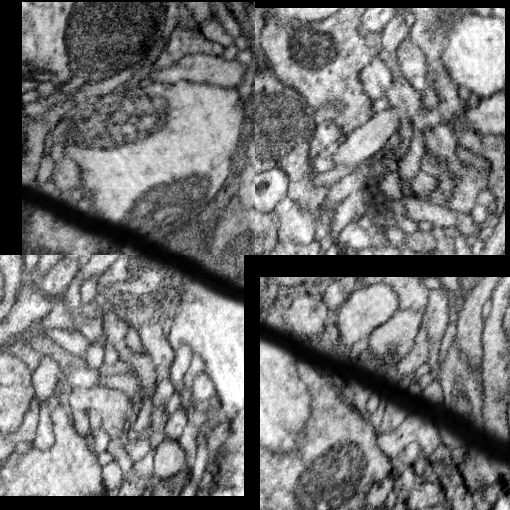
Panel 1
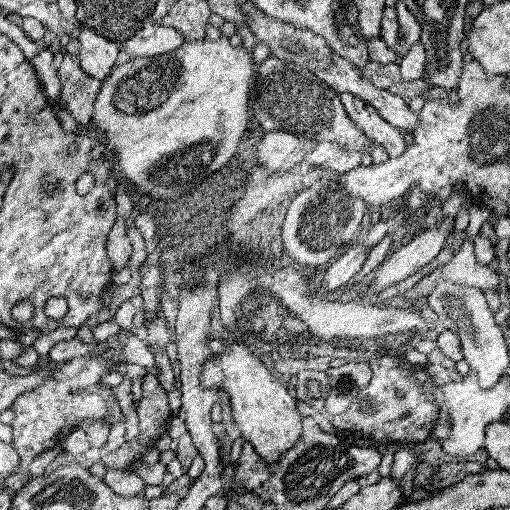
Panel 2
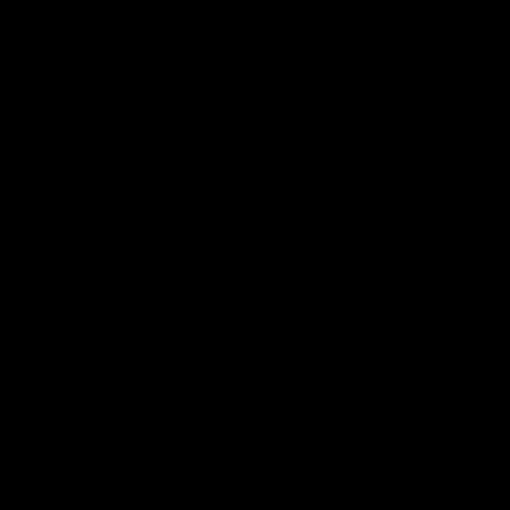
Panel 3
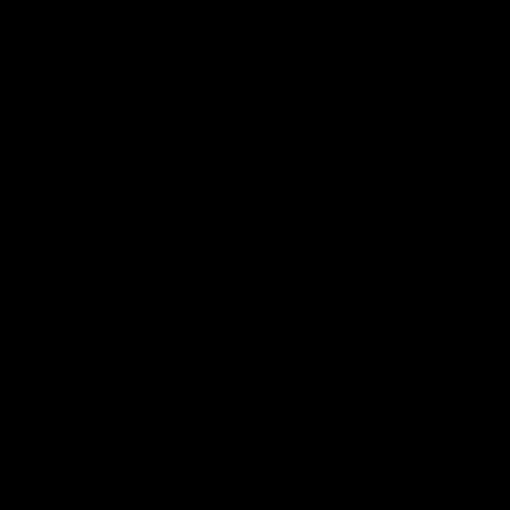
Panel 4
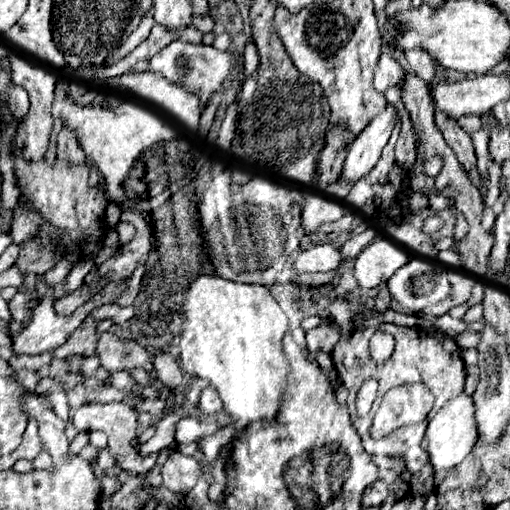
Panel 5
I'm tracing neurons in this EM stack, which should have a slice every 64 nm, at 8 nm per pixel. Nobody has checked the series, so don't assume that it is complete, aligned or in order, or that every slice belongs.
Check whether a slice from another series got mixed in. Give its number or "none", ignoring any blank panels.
none

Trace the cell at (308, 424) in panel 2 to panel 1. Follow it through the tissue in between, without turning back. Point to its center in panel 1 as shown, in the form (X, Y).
(285, 500)

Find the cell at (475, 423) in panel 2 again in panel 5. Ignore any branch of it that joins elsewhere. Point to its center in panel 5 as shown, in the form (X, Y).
(449, 440)

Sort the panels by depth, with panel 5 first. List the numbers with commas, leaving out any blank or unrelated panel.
5, 1, 2

